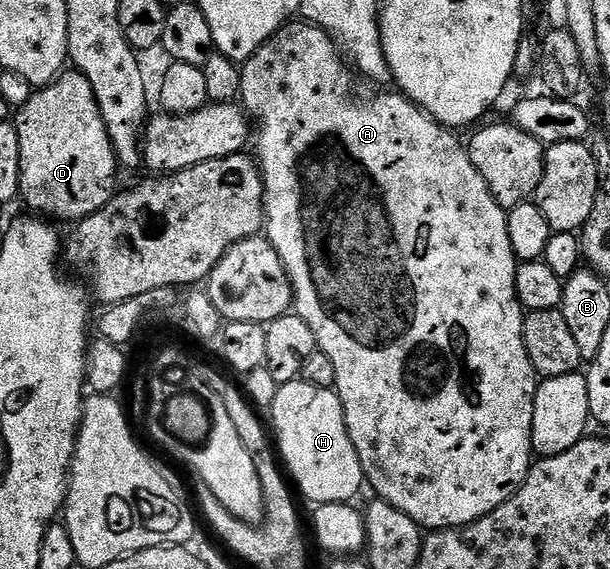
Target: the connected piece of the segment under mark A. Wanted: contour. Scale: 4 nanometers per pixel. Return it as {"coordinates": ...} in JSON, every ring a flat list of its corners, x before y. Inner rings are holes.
{"coordinates":[[290,21,285,23,280,31,274,33,254,55,246,60,241,67,241,93,239,96,240,106,255,127,255,147,257,152,255,158,258,167,261,168,263,176,263,231,269,243,279,253,283,265,289,274,289,280,293,286,293,306,295,314,307,325,311,325,311,333,315,333,317,350,327,353,331,357,331,362,335,364,335,388,337,396,341,399,341,404,345,410,345,424,349,430,351,441,355,445,356,455,360,459,361,467,364,470,366,482,371,485,373,492,378,498,387,500,400,512,411,517,424,530,445,530,447,528,466,527,479,521,487,513,499,509,509,500,518,489,523,485,523,481,529,476,529,468,535,462,535,452,531,441,531,425,533,424,533,414,535,413,535,393,539,386,539,376,535,368,532,367,531,359,528,357,527,345,524,344,524,321,526,312,521,306,517,290,515,289,515,277,519,260,517,254,511,249,511,237,507,233,507,221,509,220,506,208,495,201,487,181,483,181,483,173,475,169,471,161,466,144,456,139,454,132,450,128,444,127,441,123,436,123,427,112,422,111,411,102,406,95,398,93,396,90,389,91,386,95,353,95,353,75,354,72,347,66,342,52,333,36,328,35,322,27,317,27,314,23,304,21]]}

